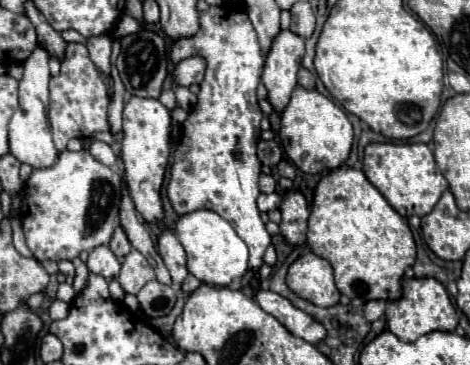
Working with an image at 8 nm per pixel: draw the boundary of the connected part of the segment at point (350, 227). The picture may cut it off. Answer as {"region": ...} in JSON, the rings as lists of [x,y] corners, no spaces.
{"region":[[[335,168],[325,174],[313,196],[313,208],[309,216],[307,244],[315,254],[329,260],[335,272],[335,284],[341,294],[353,298],[369,300],[397,300],[401,296],[401,278],[407,266],[415,262],[415,240],[403,216],[385,200],[385,196],[365,178],[363,170],[357,168]]]}

